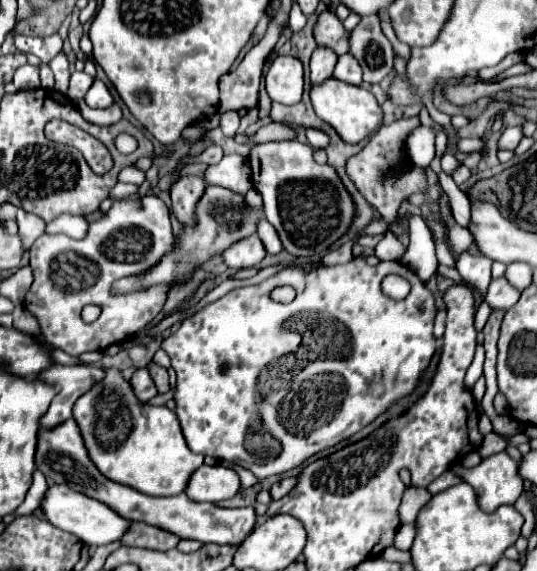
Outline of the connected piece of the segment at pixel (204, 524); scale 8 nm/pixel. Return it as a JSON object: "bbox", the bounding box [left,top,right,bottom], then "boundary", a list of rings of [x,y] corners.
{"bbox":[35,419,257,545],"boundary":[[[67,419],[65,425],[57,425],[55,429],[43,429],[43,427],[39,429],[35,465],[51,481],[59,485],[69,485],[71,489],[85,493],[87,497],[93,497],[105,505],[111,505],[111,509],[115,509],[125,519],[157,525],[161,529],[167,529],[179,535],[181,539],[197,539],[201,543],[217,543],[217,545],[241,545],[241,541],[245,541],[253,533],[255,523],[257,523],[257,513],[253,507],[225,509],[213,503],[191,501],[185,493],[179,493],[175,497],[149,497],[135,489],[129,489],[125,485],[105,479],[95,469],[95,465],[91,465],[79,427],[73,419]]]}

